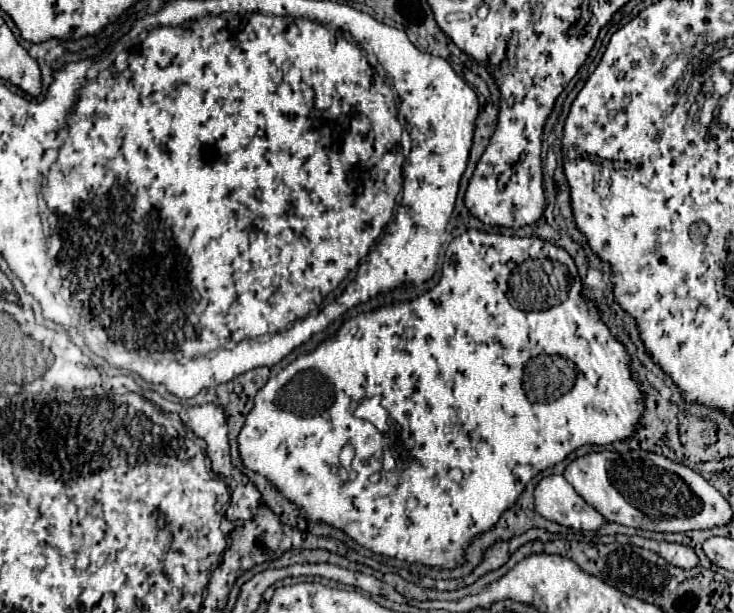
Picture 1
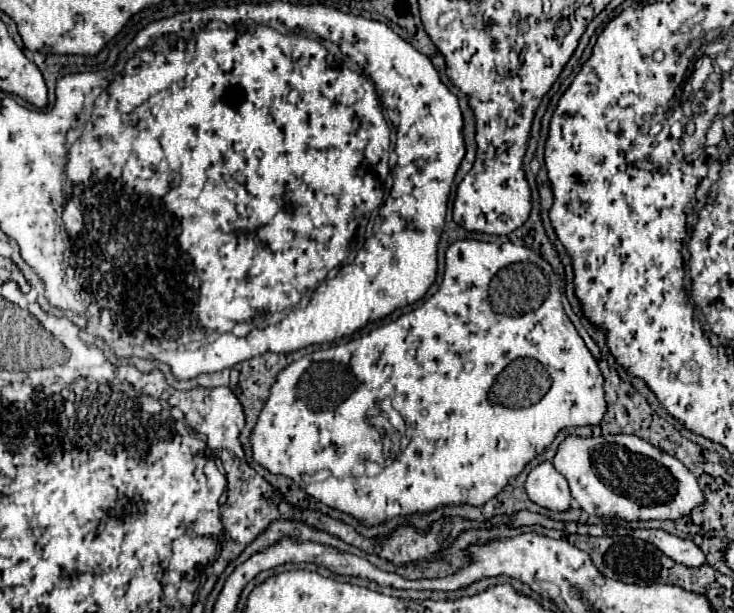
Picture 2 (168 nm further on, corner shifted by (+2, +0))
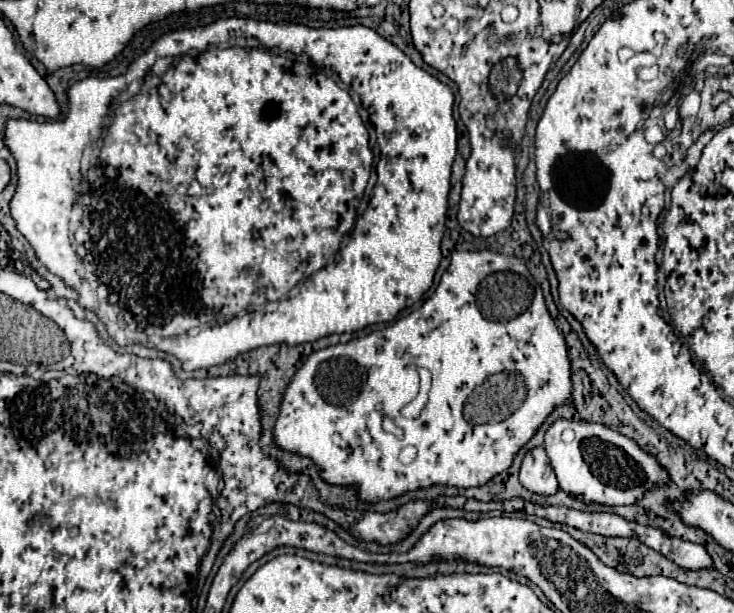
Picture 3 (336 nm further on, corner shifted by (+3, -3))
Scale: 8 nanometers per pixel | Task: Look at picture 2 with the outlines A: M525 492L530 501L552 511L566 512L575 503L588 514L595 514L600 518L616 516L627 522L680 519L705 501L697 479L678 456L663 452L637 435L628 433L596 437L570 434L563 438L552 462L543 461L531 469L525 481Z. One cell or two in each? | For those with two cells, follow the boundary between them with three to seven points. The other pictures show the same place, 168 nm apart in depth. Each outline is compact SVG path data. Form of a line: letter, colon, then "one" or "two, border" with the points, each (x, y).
A: two, border (552, 461), (554, 468), (568, 484), (569, 494), (573, 503)

